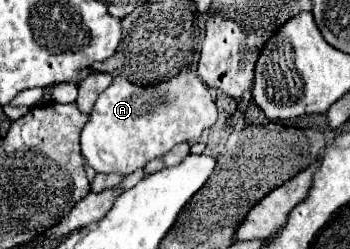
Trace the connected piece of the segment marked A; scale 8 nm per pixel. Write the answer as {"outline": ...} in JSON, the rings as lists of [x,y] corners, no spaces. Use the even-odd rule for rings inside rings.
{"outline":[[[191,70],[151,86],[137,86],[115,76],[89,114],[89,122],[81,132],[81,152],[97,172],[127,176],[149,160],[163,156],[175,144],[197,140],[215,122],[217,106],[209,88]]]}

